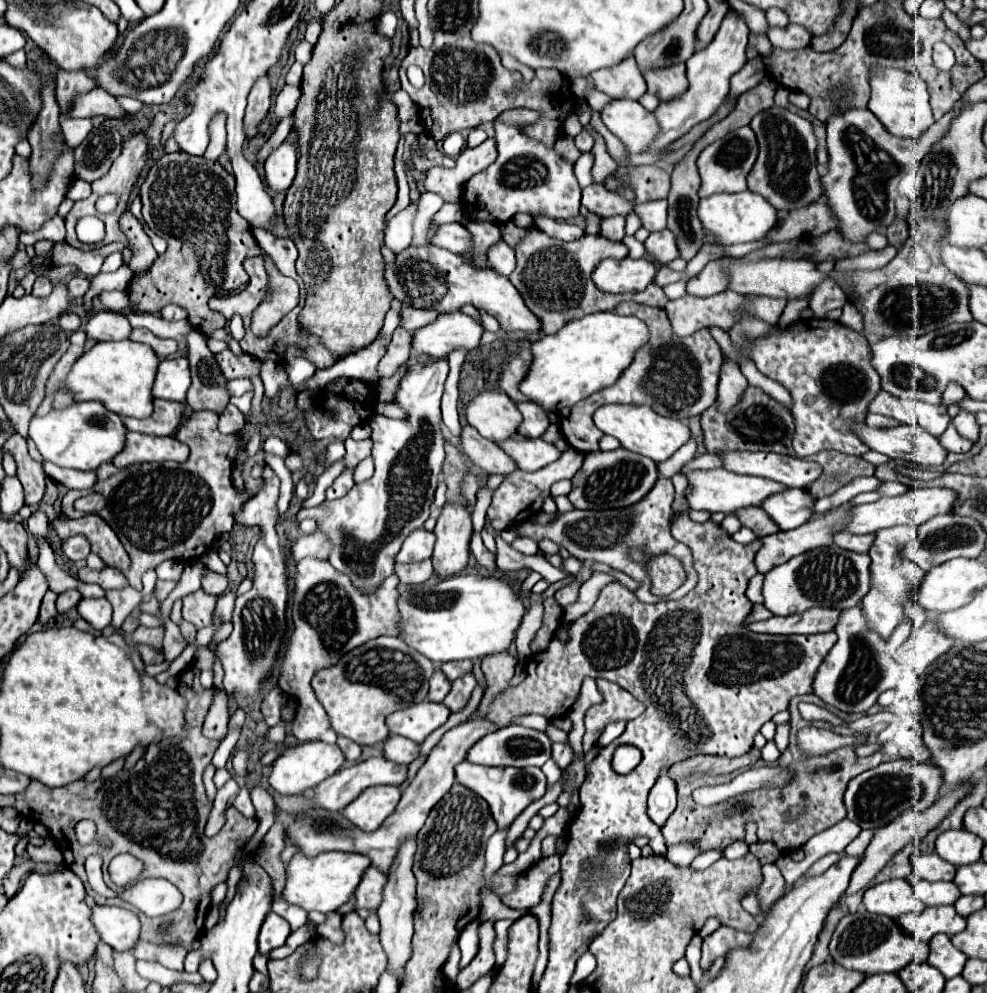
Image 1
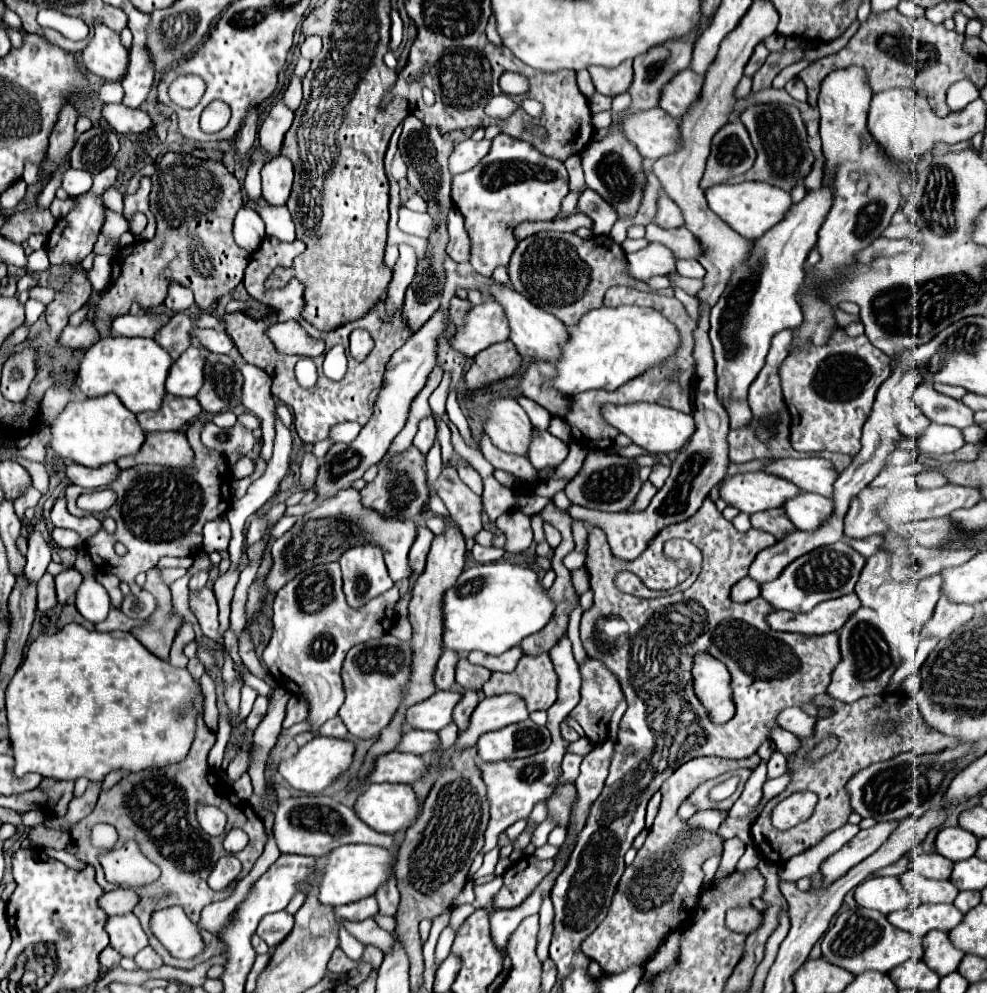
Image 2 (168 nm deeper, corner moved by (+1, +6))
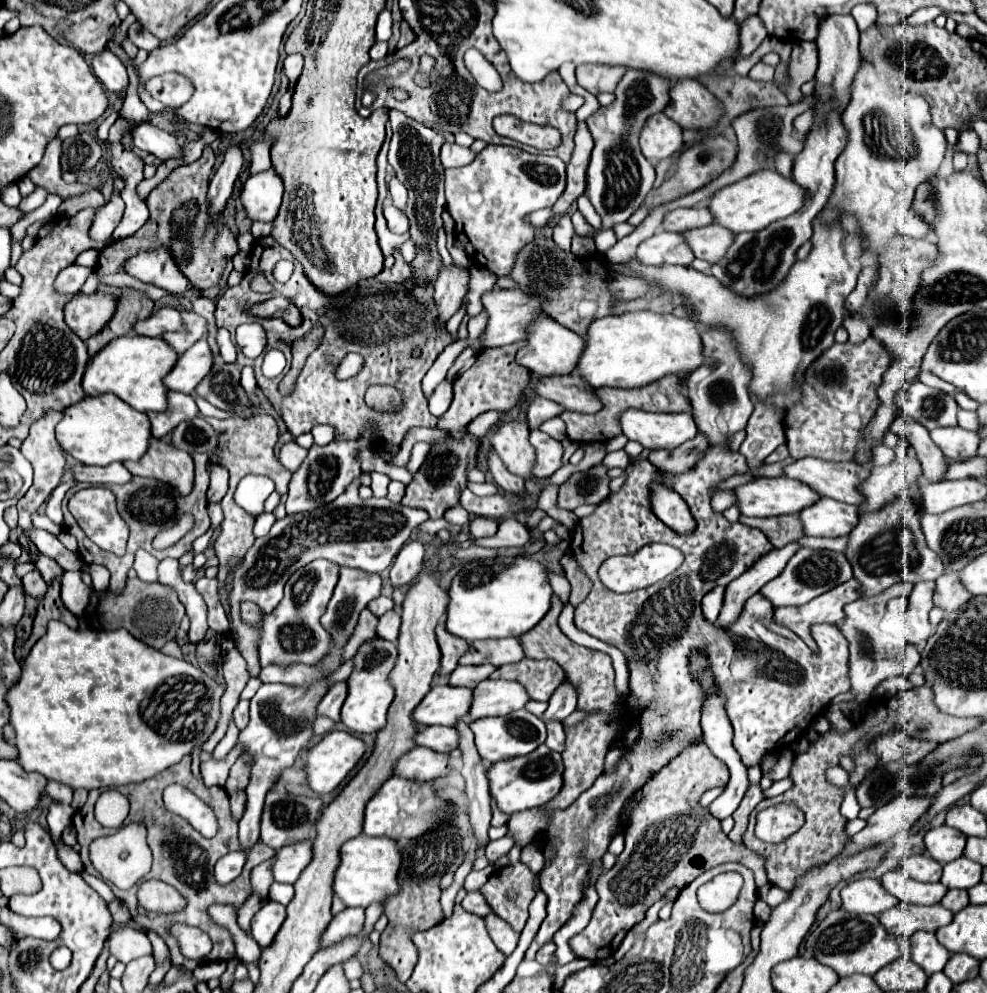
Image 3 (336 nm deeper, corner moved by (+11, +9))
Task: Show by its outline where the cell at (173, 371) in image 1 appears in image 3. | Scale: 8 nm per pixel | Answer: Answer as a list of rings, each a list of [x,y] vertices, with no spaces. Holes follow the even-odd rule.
[[[201,339],[179,355],[175,367],[167,373],[163,383],[169,391],[193,393],[197,383],[207,375],[207,369],[211,369],[211,351],[207,341]]]

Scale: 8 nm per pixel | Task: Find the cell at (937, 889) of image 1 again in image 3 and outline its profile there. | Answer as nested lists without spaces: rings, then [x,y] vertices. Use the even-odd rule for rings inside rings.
[[[893,869],[881,877],[883,887],[895,895],[903,903],[915,903],[915,905],[935,905],[943,899],[947,893],[947,887],[941,883],[923,883],[907,877],[903,869]]]

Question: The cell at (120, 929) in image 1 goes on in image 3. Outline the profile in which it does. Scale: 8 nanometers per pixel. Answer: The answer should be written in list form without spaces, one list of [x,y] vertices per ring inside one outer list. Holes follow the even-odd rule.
[[[113,927],[107,945],[111,955],[115,955],[121,963],[129,963],[131,959],[151,953],[151,943],[147,935],[133,927]]]

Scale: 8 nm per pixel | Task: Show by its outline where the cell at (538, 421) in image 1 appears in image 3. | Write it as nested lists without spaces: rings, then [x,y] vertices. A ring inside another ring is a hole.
[[[535,397],[529,403],[529,409],[527,409],[529,429],[537,429],[543,421],[547,421],[551,417],[557,417],[561,411],[563,409],[555,401],[549,401],[549,399],[543,399],[543,397]]]

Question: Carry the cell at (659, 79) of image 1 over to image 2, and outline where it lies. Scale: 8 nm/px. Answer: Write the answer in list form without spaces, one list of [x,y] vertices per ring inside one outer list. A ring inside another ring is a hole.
[[[691,68],[679,72],[663,90],[659,108],[669,112],[669,116],[681,120],[683,114],[691,108],[693,102],[699,100],[703,88],[703,76],[693,72]]]

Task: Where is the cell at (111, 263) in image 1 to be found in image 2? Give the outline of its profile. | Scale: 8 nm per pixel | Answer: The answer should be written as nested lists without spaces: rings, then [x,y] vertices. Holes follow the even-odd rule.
[[[95,256],[95,264],[93,268],[87,272],[87,278],[91,282],[91,286],[101,292],[111,278],[111,258],[109,256]]]

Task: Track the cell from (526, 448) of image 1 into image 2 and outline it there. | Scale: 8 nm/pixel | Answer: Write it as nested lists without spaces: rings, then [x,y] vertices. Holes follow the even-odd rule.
[[[537,432],[533,434],[533,442],[529,446],[529,462],[537,468],[537,470],[545,470],[545,468],[557,468],[569,454],[569,448],[565,442],[557,440],[553,434],[545,432]]]

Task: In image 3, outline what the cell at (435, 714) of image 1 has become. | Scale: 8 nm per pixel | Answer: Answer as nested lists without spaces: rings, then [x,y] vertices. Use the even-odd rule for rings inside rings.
[[[437,685],[415,707],[411,719],[417,725],[455,725],[455,721],[467,715],[471,705],[471,689]]]

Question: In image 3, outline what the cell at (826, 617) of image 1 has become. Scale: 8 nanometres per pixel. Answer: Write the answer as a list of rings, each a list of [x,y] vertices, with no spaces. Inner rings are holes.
[[[849,579],[843,585],[837,585],[835,589],[815,597],[813,601],[801,605],[801,607],[777,607],[775,609],[775,623],[795,631],[811,649],[815,649],[815,643],[811,639],[809,627],[815,623],[837,623],[843,619],[843,605],[855,601],[859,583],[855,579]]]

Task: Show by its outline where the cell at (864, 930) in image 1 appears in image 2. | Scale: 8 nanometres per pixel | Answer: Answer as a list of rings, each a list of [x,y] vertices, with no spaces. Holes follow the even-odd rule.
[[[855,908],[837,914],[821,940],[821,952],[827,962],[841,966],[855,976],[867,970],[877,970],[887,974],[889,970],[893,970],[895,966],[903,964],[913,956],[911,934],[893,928],[881,912],[867,908]]]

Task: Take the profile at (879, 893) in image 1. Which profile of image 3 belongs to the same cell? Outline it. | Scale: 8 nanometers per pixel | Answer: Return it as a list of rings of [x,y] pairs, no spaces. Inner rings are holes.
[[[869,877],[849,881],[841,889],[841,899],[843,899],[843,909],[853,913],[871,913],[871,915],[879,915],[891,909],[895,903],[899,903],[897,897],[893,897],[883,889],[879,879],[869,879]]]

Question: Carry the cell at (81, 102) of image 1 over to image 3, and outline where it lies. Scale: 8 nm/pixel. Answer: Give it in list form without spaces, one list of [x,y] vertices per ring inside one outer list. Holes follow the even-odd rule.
[[[137,123],[133,127],[131,135],[133,135],[133,143],[139,149],[153,153],[161,161],[167,161],[167,159],[173,159],[173,157],[181,155],[181,147],[177,143],[177,137],[167,133],[167,131],[157,129],[151,123]]]

